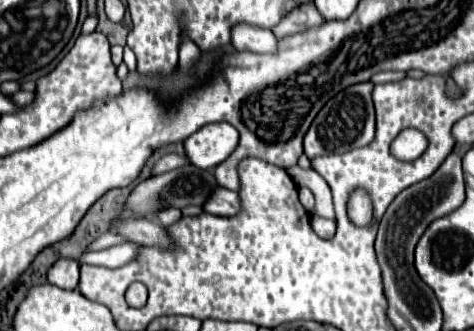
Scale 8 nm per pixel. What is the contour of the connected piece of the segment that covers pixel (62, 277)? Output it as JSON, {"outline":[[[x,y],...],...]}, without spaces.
{"outline":[[[61,257],[61,261],[55,261],[47,271],[47,281],[61,289],[75,289],[79,283],[79,263]]]}

